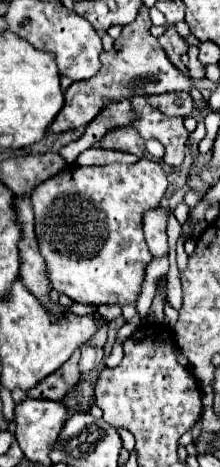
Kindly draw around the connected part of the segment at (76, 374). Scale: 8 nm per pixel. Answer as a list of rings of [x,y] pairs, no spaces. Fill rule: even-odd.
[[[80,347],[72,353],[68,363],[60,367],[60,371],[54,371],[40,383],[40,387],[28,391],[26,395],[30,399],[50,399],[50,401],[62,401],[66,393],[80,381],[80,371],[78,371],[78,361],[80,361]]]

